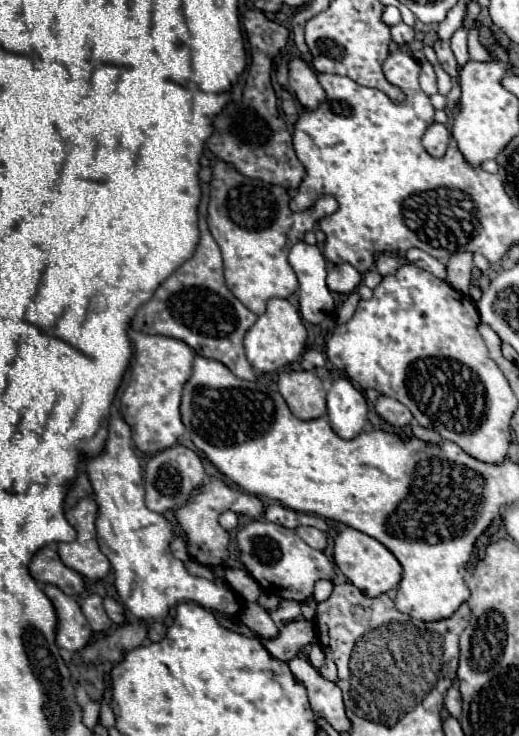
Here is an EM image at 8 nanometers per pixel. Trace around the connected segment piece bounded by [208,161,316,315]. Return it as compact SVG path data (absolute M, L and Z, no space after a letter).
M218 161L212 173L208 227L222 251L226 285L252 313L262 315L268 299L288 299L298 289L296 273L288 263L288 251L294 243L302 241L316 219L310 211L292 213L288 207L290 197L284 187L248 179L224 161Z

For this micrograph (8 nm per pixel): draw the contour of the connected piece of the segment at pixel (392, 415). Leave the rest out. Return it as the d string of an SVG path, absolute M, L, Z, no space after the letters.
M380 395L374 409L376 409L378 417L382 421L386 421L390 427L406 427L412 421L412 413L402 403L398 403L396 399L390 399L390 397Z

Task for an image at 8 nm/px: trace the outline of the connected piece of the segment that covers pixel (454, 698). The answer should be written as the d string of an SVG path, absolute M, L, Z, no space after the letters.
M454 681L452 687L448 689L444 705L446 705L446 711L448 711L452 717L460 717L460 711L462 711L462 697L460 697L460 691L458 691L458 681Z

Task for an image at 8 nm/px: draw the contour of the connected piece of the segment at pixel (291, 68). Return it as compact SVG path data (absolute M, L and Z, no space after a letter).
M300 57L288 63L288 89L294 91L294 95L306 109L316 109L318 103L326 99L326 93L320 87L314 69Z

